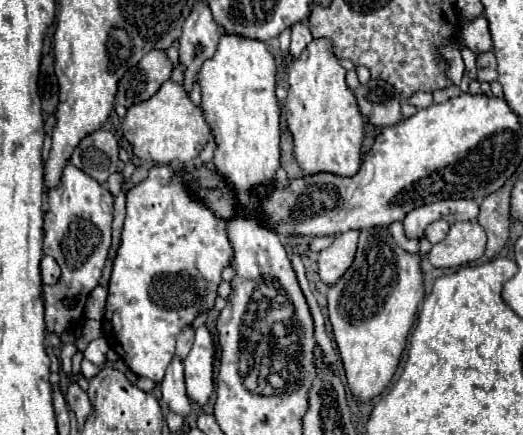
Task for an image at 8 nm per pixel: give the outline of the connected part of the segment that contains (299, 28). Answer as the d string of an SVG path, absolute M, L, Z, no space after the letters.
M298 22L292 26L292 44L290 44L290 56L298 58L302 54L302 50L312 42L312 34L310 28L304 22Z

